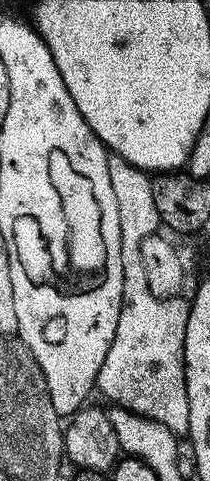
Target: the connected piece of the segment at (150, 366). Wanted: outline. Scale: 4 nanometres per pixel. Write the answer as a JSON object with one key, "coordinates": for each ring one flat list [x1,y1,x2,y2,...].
{"coordinates":[[109,154,108,168,110,169,110,185,114,188,114,202,118,205,118,225,122,229,122,277,124,280,122,281,122,305,120,306,120,316,118,317,118,329,114,329,114,341,110,341,110,349,106,353,106,361,102,361,102,369,98,369,95,390,97,392,101,391,109,399,113,408,120,407,122,410,140,415,142,418,152,419,175,433,184,433,187,432,188,422,190,421,190,401,186,397,186,381,184,380,184,342,186,341,186,321,188,320,190,303,184,297,160,299,154,293,150,293,150,285,146,285,144,271,140,268,140,246,142,241,147,235,157,234,162,227,158,209,154,209,153,176,147,171,142,171,134,165,130,165,130,161,126,161,114,154]]}

